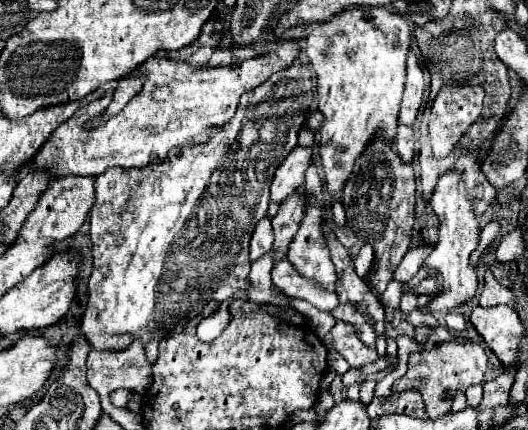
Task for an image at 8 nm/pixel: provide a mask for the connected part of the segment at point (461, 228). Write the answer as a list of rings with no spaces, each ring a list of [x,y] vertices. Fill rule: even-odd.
[[[469,159],[469,171],[461,173],[457,169],[449,169],[449,175],[439,177],[432,197],[429,199],[429,205],[433,213],[439,219],[439,241],[431,255],[425,261],[425,267],[419,269],[415,279],[411,279],[411,285],[417,285],[423,277],[427,277],[429,267],[439,269],[443,275],[443,293],[435,297],[435,301],[429,305],[429,311],[449,311],[463,307],[469,303],[479,287],[479,277],[477,277],[477,267],[471,263],[471,253],[479,245],[479,233],[481,233],[481,217],[483,213],[495,205],[495,187],[485,179],[481,169],[471,163]]]

